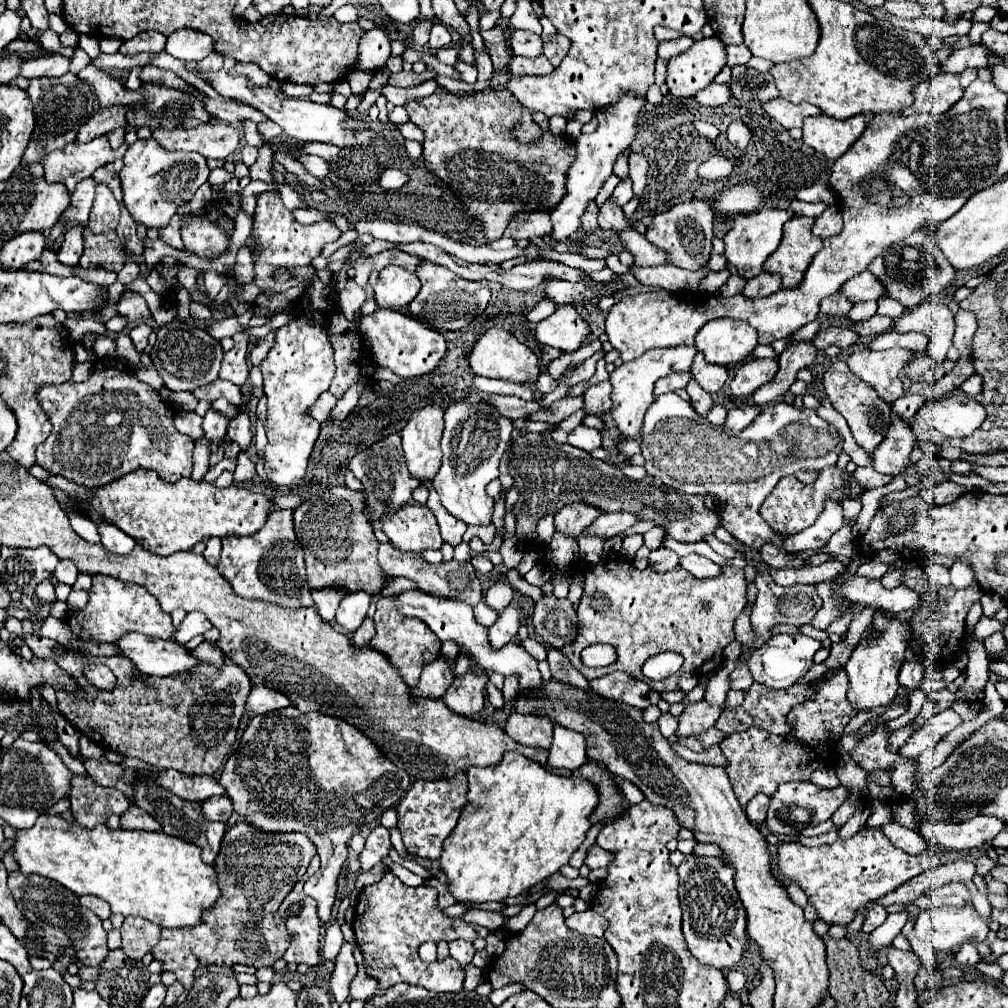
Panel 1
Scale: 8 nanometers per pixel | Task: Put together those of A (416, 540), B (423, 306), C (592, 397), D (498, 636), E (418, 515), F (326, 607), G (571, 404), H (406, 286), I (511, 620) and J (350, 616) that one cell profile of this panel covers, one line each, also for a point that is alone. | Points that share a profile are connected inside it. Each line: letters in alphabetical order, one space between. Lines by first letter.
A E
B
C
D I
F
G
H
J

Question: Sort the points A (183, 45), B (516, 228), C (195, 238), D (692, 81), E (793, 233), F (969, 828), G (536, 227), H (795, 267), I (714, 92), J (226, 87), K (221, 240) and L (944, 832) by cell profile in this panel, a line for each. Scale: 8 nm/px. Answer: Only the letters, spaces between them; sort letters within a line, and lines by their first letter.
A
B G
C K
D
E H
F L
I
J

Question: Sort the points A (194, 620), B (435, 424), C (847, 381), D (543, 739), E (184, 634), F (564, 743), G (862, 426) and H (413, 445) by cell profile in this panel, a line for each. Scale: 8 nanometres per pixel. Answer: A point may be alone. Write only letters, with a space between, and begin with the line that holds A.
A E
B H
C G
D
F

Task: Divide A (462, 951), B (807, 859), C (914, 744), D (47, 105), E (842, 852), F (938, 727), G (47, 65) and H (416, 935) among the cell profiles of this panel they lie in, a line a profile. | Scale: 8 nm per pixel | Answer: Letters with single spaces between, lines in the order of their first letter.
A
B E
C F
D
G
H

